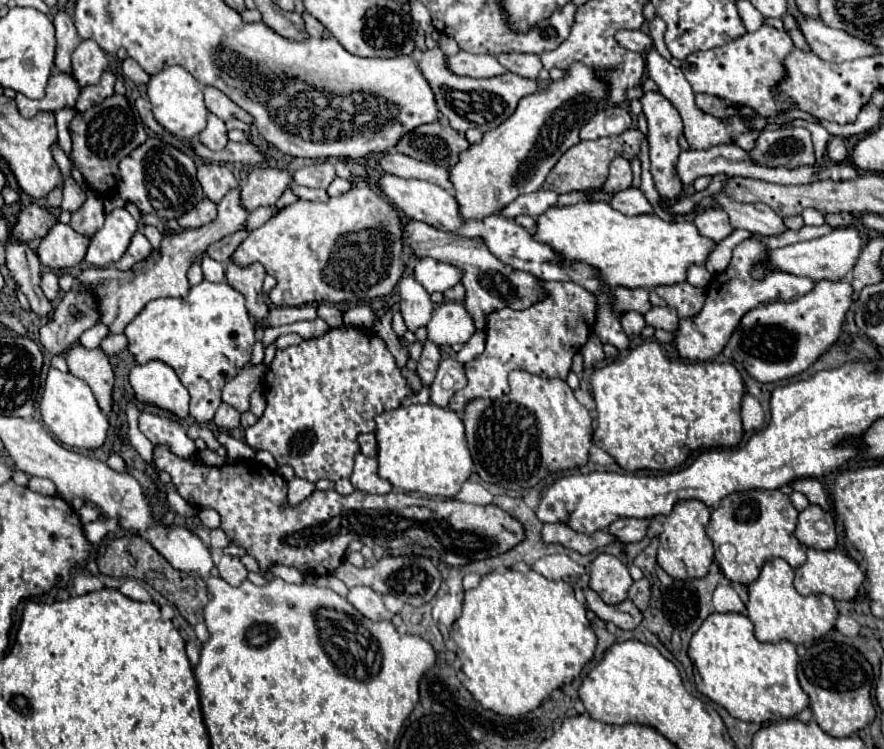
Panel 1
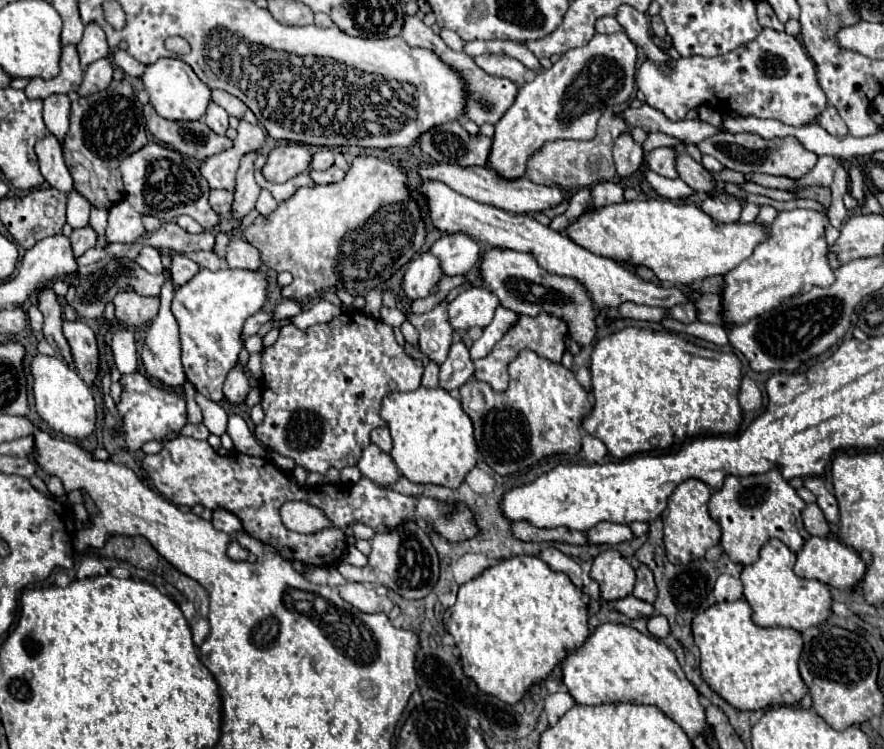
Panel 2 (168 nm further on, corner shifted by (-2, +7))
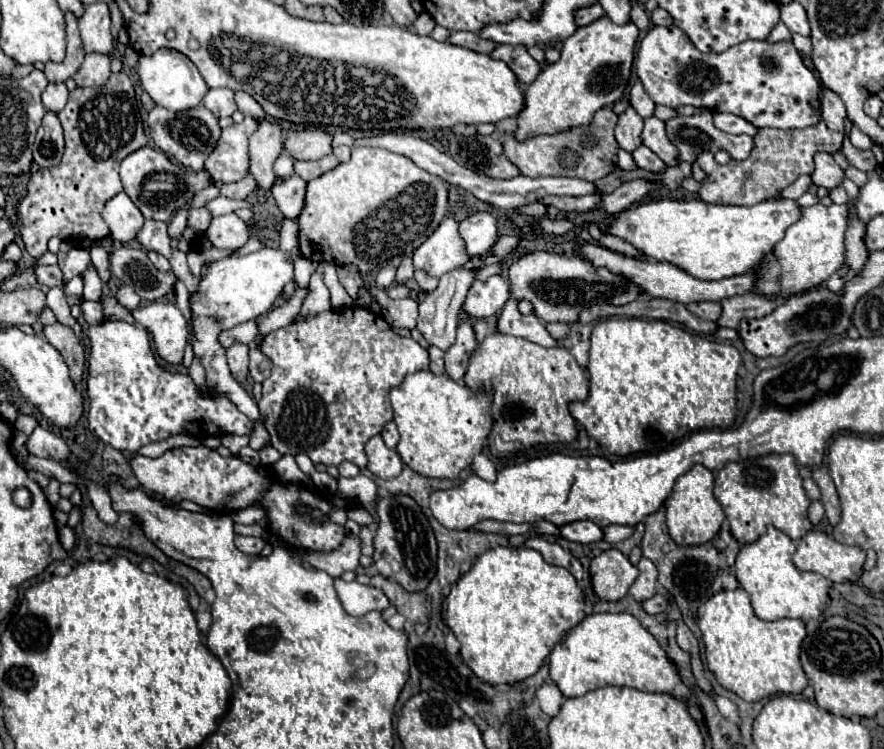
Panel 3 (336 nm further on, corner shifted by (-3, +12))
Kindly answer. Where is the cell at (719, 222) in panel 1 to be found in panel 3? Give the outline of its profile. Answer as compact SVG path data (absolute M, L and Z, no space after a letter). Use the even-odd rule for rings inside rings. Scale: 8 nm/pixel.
M821 120L817 126L803 128L803 130L787 130L779 132L775 128L761 128L755 136L755 150L751 158L743 162L731 160L729 164L721 166L715 162L713 154L699 154L697 164L701 164L703 172L709 176L709 180L703 182L703 188L699 190L699 196L703 202L709 204L731 204L731 206L753 206L757 202L769 200L783 192L789 184L793 184L801 174L813 172L813 154L817 150L833 154L839 148L839 142L843 142L843 132L833 132L825 126Z

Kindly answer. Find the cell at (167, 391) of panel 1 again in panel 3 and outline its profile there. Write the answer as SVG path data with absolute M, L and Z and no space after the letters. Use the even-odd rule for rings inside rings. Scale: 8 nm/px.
M161 300L135 310L133 316L151 332L157 354L167 364L179 366L189 336L187 320L183 318L181 310L175 304Z

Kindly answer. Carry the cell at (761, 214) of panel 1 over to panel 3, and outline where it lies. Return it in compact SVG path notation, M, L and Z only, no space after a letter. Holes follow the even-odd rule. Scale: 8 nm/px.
M651 116L645 120L645 128L641 134L641 140L647 148L651 148L667 166L677 166L679 164L679 150L677 146L667 138L665 122Z

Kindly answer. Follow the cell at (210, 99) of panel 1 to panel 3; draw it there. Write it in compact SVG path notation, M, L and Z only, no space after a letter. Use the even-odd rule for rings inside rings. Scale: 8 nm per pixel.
M243 90L235 92L235 104L237 104L237 108L239 108L239 112L241 112L243 116L251 116L251 118L255 118L255 120L263 120L263 118L265 118L263 108L261 108L247 92L243 92Z

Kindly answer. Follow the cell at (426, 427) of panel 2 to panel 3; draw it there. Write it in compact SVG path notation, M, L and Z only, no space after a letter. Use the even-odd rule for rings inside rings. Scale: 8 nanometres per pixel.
M421 370L421 372L409 374L403 380L403 384L391 388L389 400L393 404L395 424L401 434L399 444L397 444L397 452L399 452L401 460L421 476L455 480L471 466L473 458L486 445L489 430L491 430L491 418L489 418L491 394L477 394L477 392L469 390L463 382L451 380L447 374L435 376L429 370Z

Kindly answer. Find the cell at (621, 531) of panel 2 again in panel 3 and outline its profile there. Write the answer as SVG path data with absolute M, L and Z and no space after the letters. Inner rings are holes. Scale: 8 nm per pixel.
M583 520L583 522L571 522L567 526L561 526L561 536L573 542L581 542L581 544L591 544L591 542L599 542L603 540L603 528L597 526L591 520Z

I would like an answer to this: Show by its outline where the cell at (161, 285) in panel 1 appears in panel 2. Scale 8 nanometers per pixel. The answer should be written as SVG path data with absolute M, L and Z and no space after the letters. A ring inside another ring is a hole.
M250 151L240 161L240 169L238 169L238 177L236 177L236 189L234 189L234 203L232 203L234 215L238 219L246 217L254 209L256 199L262 191L254 179L256 155L258 155L258 151Z

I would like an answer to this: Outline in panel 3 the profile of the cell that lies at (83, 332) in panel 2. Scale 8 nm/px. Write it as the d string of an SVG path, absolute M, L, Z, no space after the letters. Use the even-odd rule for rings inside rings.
M51 288L49 290L49 294L47 294L47 308L51 308L53 314L57 316L57 320L61 324L73 328L73 332L77 334L77 338L83 340L83 328L81 328L81 324L69 312L69 304L67 304L67 298L63 294L63 288Z

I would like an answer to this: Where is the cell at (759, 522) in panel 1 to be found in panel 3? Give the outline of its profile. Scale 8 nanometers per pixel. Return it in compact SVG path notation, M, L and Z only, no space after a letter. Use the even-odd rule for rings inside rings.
M769 454L759 460L725 464L715 476L713 496L721 504L731 524L733 538L739 544L753 544L765 534L767 526L775 526L795 542L813 528L807 518L811 500L801 486L801 476L791 454Z

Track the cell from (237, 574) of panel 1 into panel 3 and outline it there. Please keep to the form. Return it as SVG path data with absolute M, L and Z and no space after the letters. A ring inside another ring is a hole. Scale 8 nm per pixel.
M235 536L235 546L243 554L259 554L263 550L263 546L265 546L265 540L253 538L253 536Z

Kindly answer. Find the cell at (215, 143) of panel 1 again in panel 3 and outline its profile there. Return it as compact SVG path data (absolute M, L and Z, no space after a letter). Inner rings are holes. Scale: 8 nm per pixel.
M213 88L203 98L203 106L215 116L215 118L227 118L231 116L237 106L233 102L233 90L229 88Z

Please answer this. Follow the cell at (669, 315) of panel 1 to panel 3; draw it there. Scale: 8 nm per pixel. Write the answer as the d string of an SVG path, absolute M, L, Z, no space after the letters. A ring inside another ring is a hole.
M693 302L693 304L687 304L687 310L699 316L701 320L711 320L711 322L715 322L721 314L721 306L717 302Z

